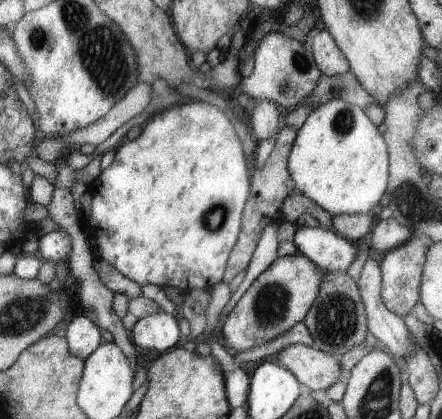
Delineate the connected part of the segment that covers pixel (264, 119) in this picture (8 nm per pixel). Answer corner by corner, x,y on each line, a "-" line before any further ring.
256,99
256,102
248,120
253,140
260,142
277,134
281,108
268,99

